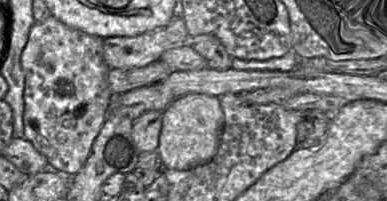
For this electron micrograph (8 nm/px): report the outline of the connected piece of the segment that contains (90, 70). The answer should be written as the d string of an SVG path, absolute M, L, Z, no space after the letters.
M50 16L43 22L35 22L30 30L28 42L21 54L21 64L25 73L23 135L24 138L32 143L38 152L47 158L50 168L53 170L75 175L84 166L91 153L93 143L112 108L114 93L108 84L108 72L110 68L103 57L103 43L103 38L69 27L54 16Z

